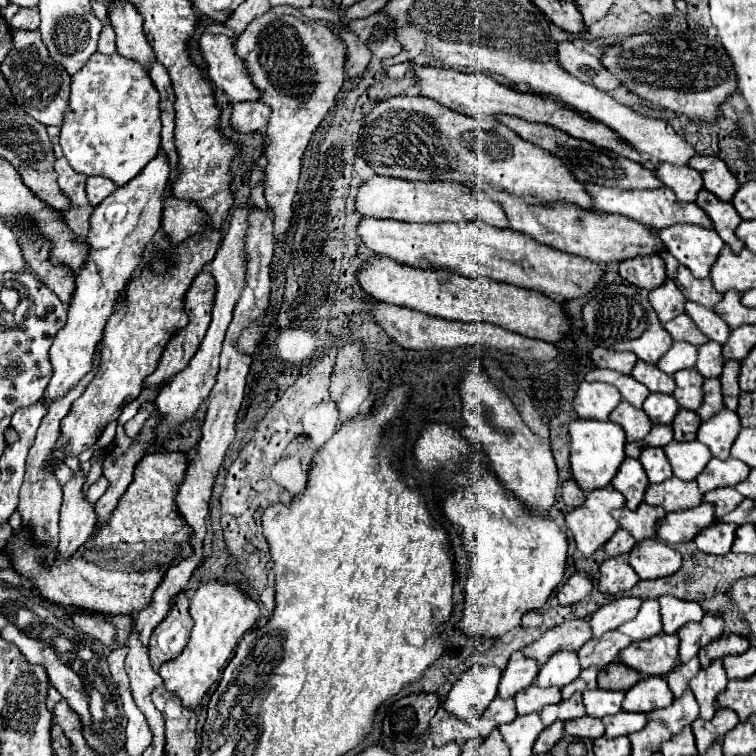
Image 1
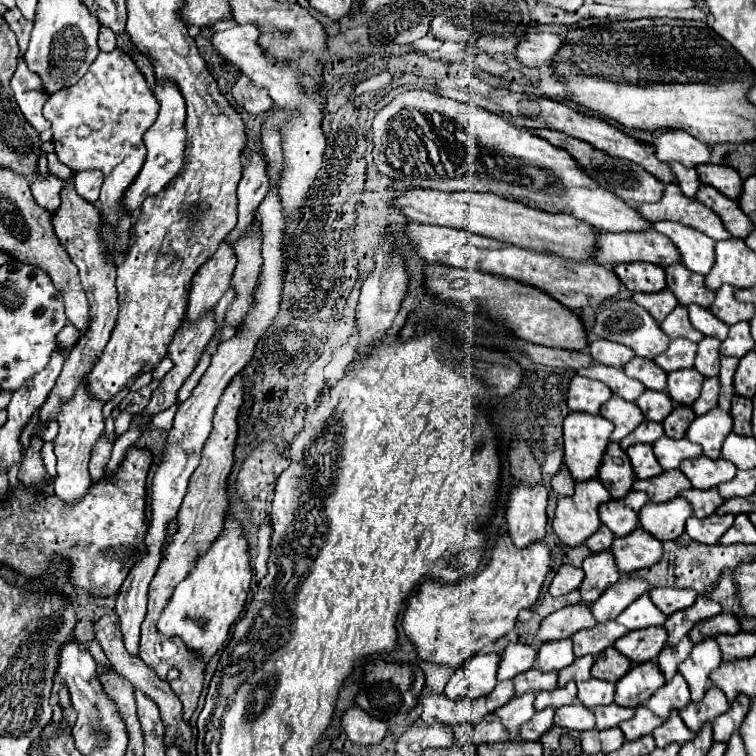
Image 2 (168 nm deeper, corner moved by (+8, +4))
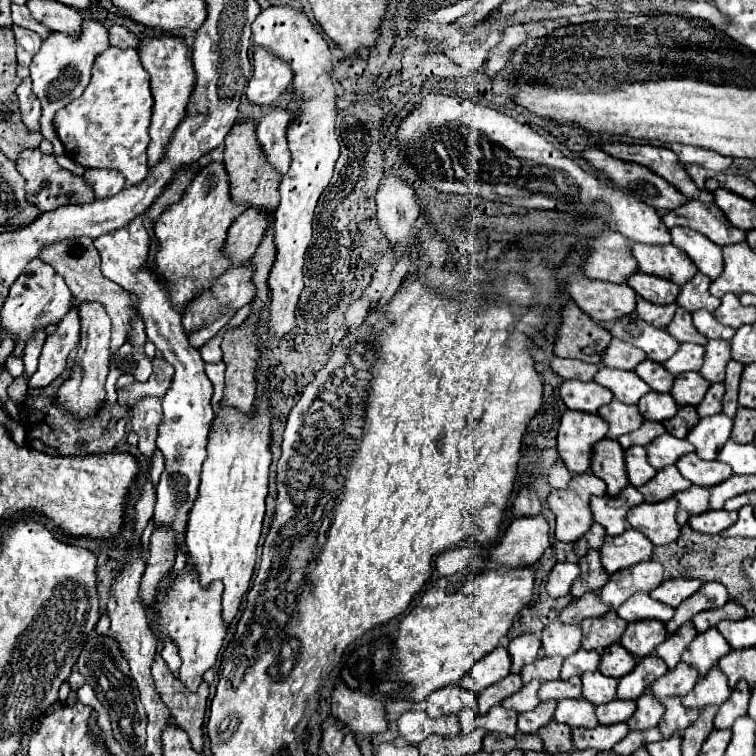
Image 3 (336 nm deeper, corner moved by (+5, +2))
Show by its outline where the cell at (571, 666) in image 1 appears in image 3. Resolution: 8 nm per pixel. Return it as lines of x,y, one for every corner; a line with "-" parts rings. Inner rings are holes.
553,621
543,629
541,643
543,643
545,655
569,657
581,647
581,627
579,625
563,625
559,621

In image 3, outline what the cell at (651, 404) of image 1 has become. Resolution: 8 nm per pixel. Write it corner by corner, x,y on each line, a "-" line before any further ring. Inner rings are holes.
649,391
647,395
643,395
637,403
643,419
649,421
665,421
671,419
675,415
675,411
679,409
679,405
675,403
675,399
669,393
657,393
657,391

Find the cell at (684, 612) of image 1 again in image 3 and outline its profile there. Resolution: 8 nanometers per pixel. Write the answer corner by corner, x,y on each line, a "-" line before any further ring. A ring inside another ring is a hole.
665,579
655,591
651,591
651,599
661,601
673,609
677,609
687,597
691,597
695,591
699,591
701,581
699,579

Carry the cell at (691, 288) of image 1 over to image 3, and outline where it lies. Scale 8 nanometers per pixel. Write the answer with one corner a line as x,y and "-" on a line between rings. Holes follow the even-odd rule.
697,273
693,279
689,279
681,287
681,291
677,295
677,305
689,313
693,313
697,309
707,309
713,313
719,307
721,299
709,295
709,283
711,283
709,277
705,277
703,273

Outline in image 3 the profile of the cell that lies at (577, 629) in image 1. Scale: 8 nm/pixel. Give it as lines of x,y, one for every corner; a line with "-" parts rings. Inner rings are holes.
589,593
589,595
583,595
581,599
575,599
569,607
565,607
561,613
559,613
559,621
561,623
567,623
567,625
579,625
583,619
589,619
589,617
599,617
599,615
605,615
609,609
607,605
601,603
599,595
595,593

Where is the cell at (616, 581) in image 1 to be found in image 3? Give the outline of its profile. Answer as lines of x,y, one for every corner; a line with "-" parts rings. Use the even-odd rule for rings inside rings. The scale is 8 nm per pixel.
589,551
585,557
581,557
579,569
581,569
581,575
573,583
571,595
575,599
579,599
585,593
597,593
599,595
599,591
603,589
603,585
609,581
607,571
603,571
603,565
601,565
599,551

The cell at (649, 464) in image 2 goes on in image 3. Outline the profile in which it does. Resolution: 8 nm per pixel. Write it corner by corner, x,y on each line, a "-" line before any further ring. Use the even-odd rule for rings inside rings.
631,447
625,451
625,465
627,465
627,475
629,475
629,483
635,487
641,487
643,483
651,481
657,473
657,469
653,469
649,465
647,459
647,451
643,447

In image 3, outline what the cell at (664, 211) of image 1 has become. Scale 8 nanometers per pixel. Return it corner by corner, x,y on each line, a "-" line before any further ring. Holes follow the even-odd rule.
697,199
687,201
683,207
669,211
667,219
671,219
671,223
667,221
669,227
683,225
683,227
695,229
695,231
703,233
705,237
709,237
719,247
745,241
745,233
735,229
715,203
703,203

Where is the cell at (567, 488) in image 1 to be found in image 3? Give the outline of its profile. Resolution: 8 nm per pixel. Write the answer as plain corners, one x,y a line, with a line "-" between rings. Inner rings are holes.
559,461
559,463
555,463
555,465
549,469
549,477
547,477
547,479
549,479
551,489
567,489
571,477
573,477
573,475
567,471
565,463

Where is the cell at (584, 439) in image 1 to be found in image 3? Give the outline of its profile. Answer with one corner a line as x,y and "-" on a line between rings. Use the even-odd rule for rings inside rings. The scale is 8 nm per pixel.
567,411
561,417
557,431
557,451
571,473
581,475
591,469
593,447
607,435
607,431
609,425
595,413

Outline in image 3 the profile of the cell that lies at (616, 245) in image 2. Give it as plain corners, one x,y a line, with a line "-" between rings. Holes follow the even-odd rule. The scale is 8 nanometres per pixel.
631,245
631,255
643,273
669,279
677,285
687,283
697,273
697,267
675,245

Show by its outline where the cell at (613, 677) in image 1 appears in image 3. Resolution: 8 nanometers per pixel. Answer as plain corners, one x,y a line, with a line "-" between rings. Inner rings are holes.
619,643
607,647
607,651
603,653
601,657
601,665
599,665
599,671
607,677
613,677
613,679
621,679
623,675
627,675
631,669
635,667
635,657
625,651

